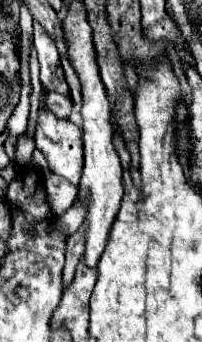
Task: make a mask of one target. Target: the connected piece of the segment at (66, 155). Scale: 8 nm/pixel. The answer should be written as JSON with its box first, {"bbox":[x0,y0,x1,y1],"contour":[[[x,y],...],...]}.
{"bbox":[35,102,83,184],"contour":[[[41,102],[41,108],[39,108],[39,118],[37,118],[37,130],[35,130],[35,144],[37,148],[45,154],[47,162],[49,162],[49,168],[67,178],[71,184],[79,184],[79,178],[81,178],[81,168],[83,168],[83,142],[81,142],[81,130],[71,122],[71,120],[61,120],[57,118],[55,114],[51,114],[47,108],[43,108],[43,102]]]}

